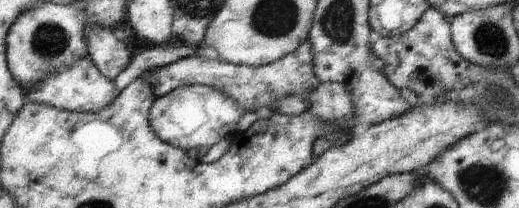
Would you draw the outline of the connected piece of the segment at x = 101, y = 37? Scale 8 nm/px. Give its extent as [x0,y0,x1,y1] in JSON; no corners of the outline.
[83,25,132,81]

